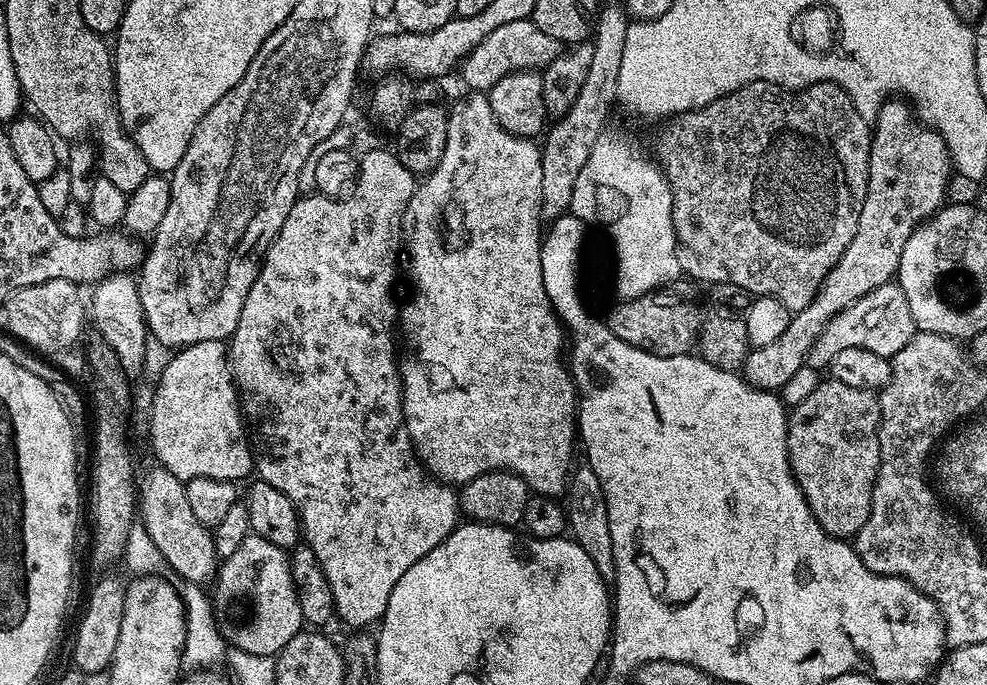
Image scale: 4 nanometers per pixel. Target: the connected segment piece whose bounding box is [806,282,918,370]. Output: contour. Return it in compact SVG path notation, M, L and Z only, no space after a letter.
M889 282L870 290L870 294L858 298L858 302L846 306L846 310L830 318L830 322L826 322L822 334L818 334L814 346L808 351L806 364L817 370L827 369L838 350L851 348L870 350L879 356L891 358L898 354L898 350L902 350L902 346L906 346L906 342L910 342L917 331L910 314L910 302L906 302L906 294L900 289L899 283Z

